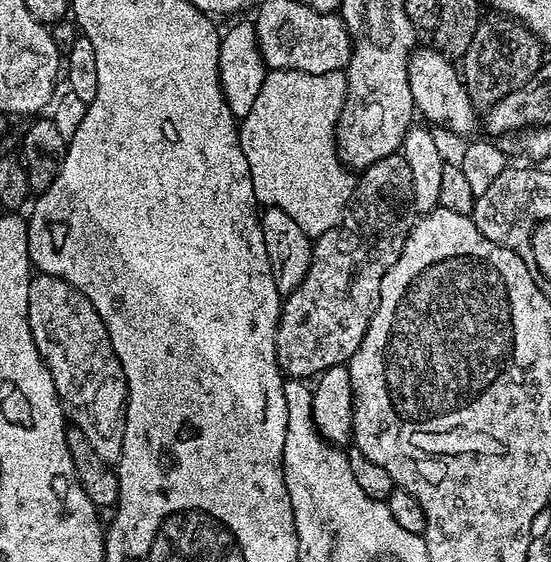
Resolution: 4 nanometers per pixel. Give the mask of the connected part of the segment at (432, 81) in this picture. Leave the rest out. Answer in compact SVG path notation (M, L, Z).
M428 46L424 56L414 54L408 60L410 70L410 92L414 94L416 112L429 120L429 125L441 124L448 132L456 136L472 138L478 132L478 109L472 104L465 88L461 73L449 57L437 52L435 47Z

